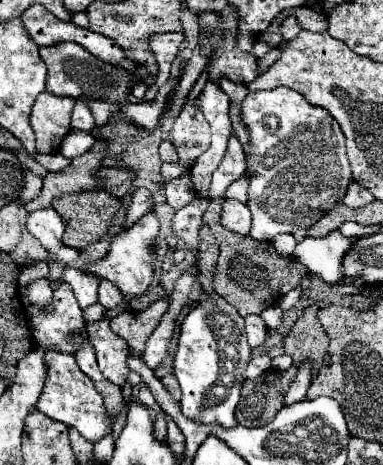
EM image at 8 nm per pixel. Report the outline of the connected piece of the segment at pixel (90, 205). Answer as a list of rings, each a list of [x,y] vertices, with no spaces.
[[[83,191],[83,193],[69,193],[69,195],[61,195],[57,199],[53,199],[53,209],[61,215],[63,223],[65,223],[65,233],[61,237],[61,243],[65,247],[73,247],[77,251],[85,249],[91,241],[99,241],[113,219],[113,213],[119,209],[121,201],[105,191]]]

